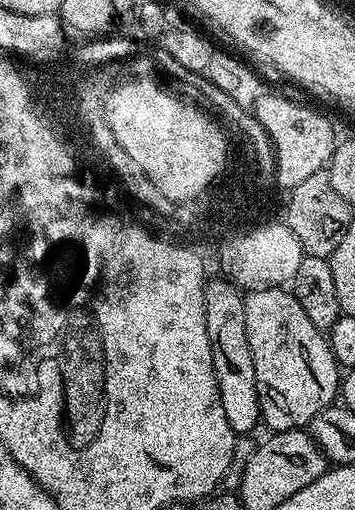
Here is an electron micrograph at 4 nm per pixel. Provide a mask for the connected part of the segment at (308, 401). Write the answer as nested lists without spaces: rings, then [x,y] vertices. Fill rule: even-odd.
[[[253,287],[250,293],[244,294],[245,299],[245,322],[247,323],[247,343],[251,343],[251,359],[255,359],[255,379],[257,380],[257,394],[259,395],[259,403],[261,404],[261,415],[264,424],[270,425],[270,430],[284,431],[287,429],[305,429],[309,422],[315,419],[315,415],[319,415],[319,411],[323,411],[328,405],[334,404],[339,397],[339,366],[336,359],[333,358],[333,352],[329,346],[326,334],[315,327],[315,323],[311,323],[311,319],[307,319],[307,311],[303,311],[303,307],[299,303],[299,299],[295,299],[292,292],[285,287]]]

